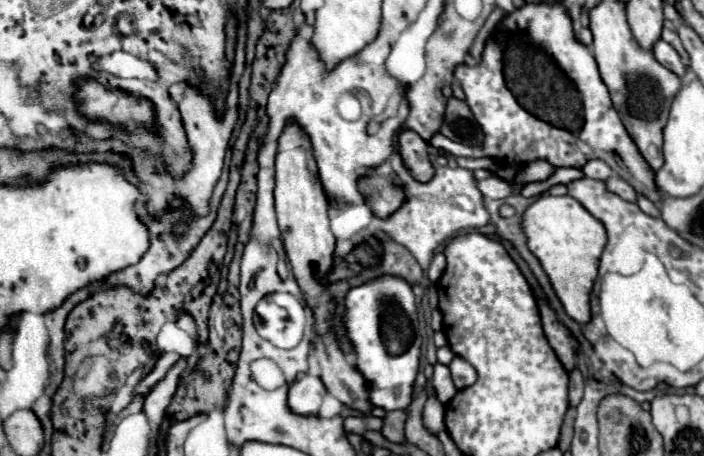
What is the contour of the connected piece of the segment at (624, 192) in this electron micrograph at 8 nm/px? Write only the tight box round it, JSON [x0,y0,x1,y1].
[606,177,636,201]

